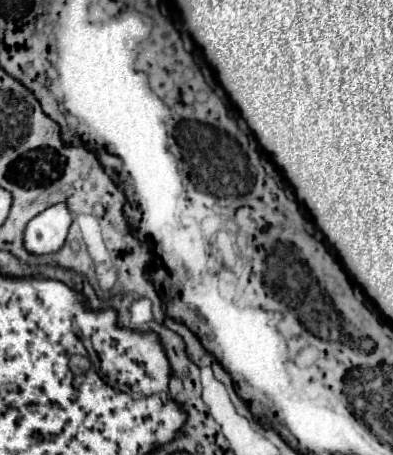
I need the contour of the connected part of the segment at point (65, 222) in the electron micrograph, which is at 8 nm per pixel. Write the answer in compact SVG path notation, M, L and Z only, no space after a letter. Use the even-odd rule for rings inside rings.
M51 206L43 214L37 214L25 228L23 244L25 250L37 256L57 252L67 236L71 226L71 212L67 206Z

